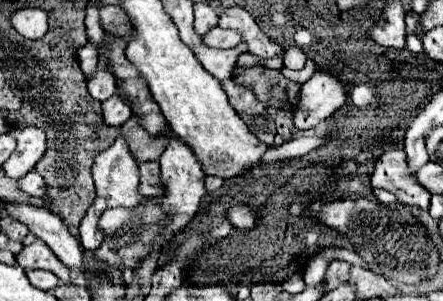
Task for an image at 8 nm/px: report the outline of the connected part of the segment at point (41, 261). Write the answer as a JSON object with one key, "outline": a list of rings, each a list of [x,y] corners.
{"outline":[[[36,239],[32,245],[24,247],[18,255],[16,255],[16,263],[22,269],[46,269],[52,271],[62,283],[70,283],[70,269],[56,259],[56,255],[50,251],[48,245],[44,245],[44,241]]]}

